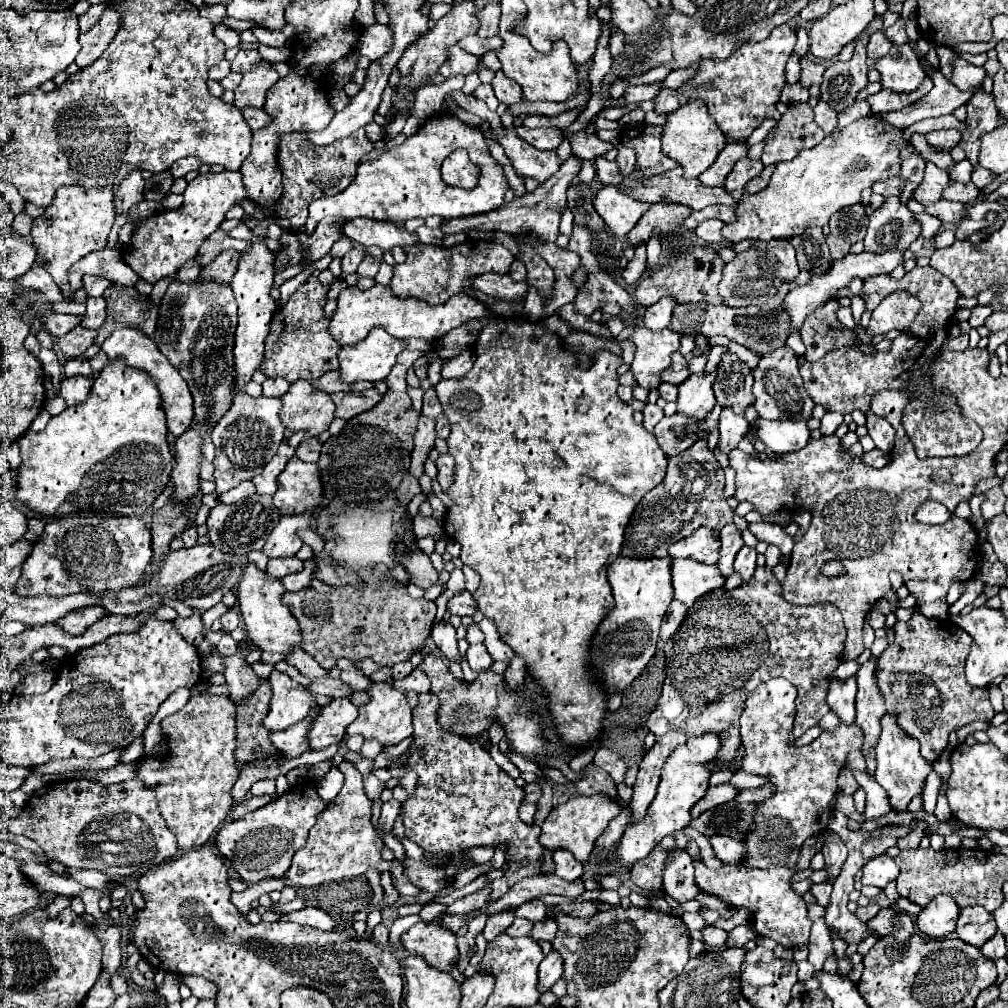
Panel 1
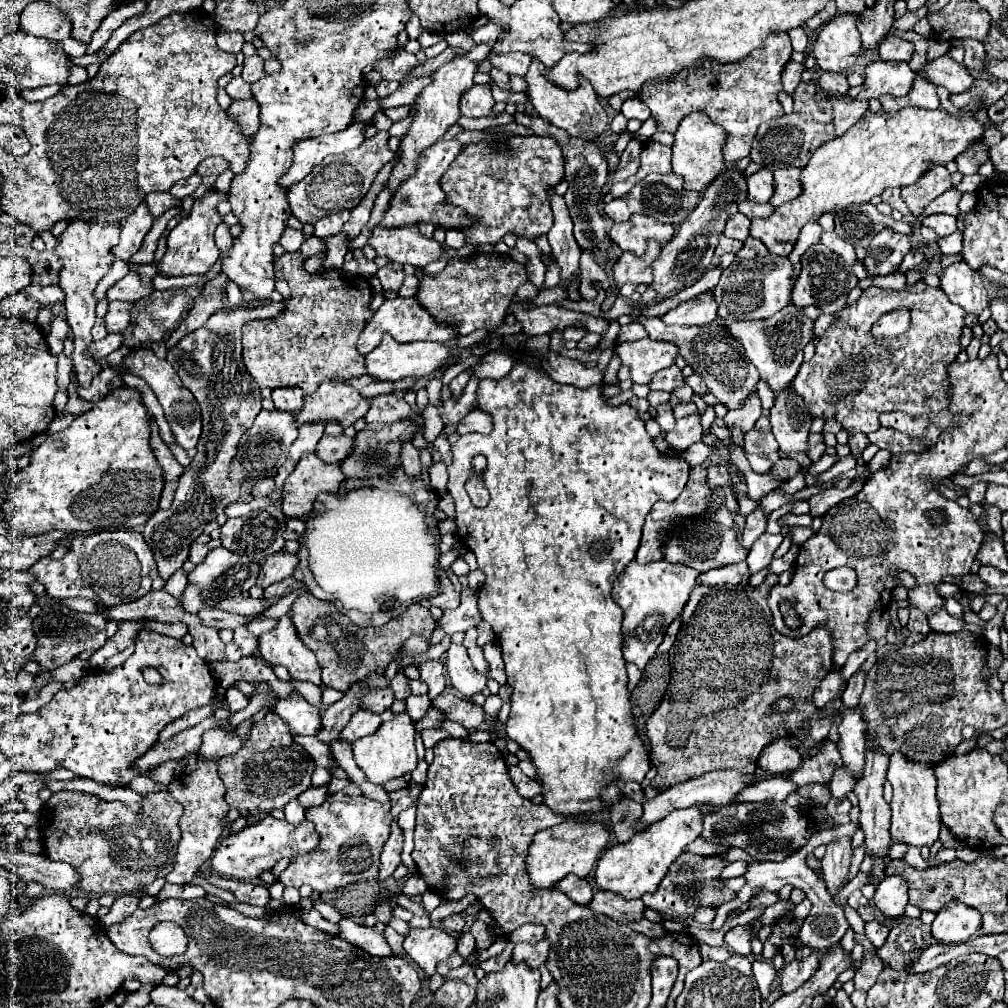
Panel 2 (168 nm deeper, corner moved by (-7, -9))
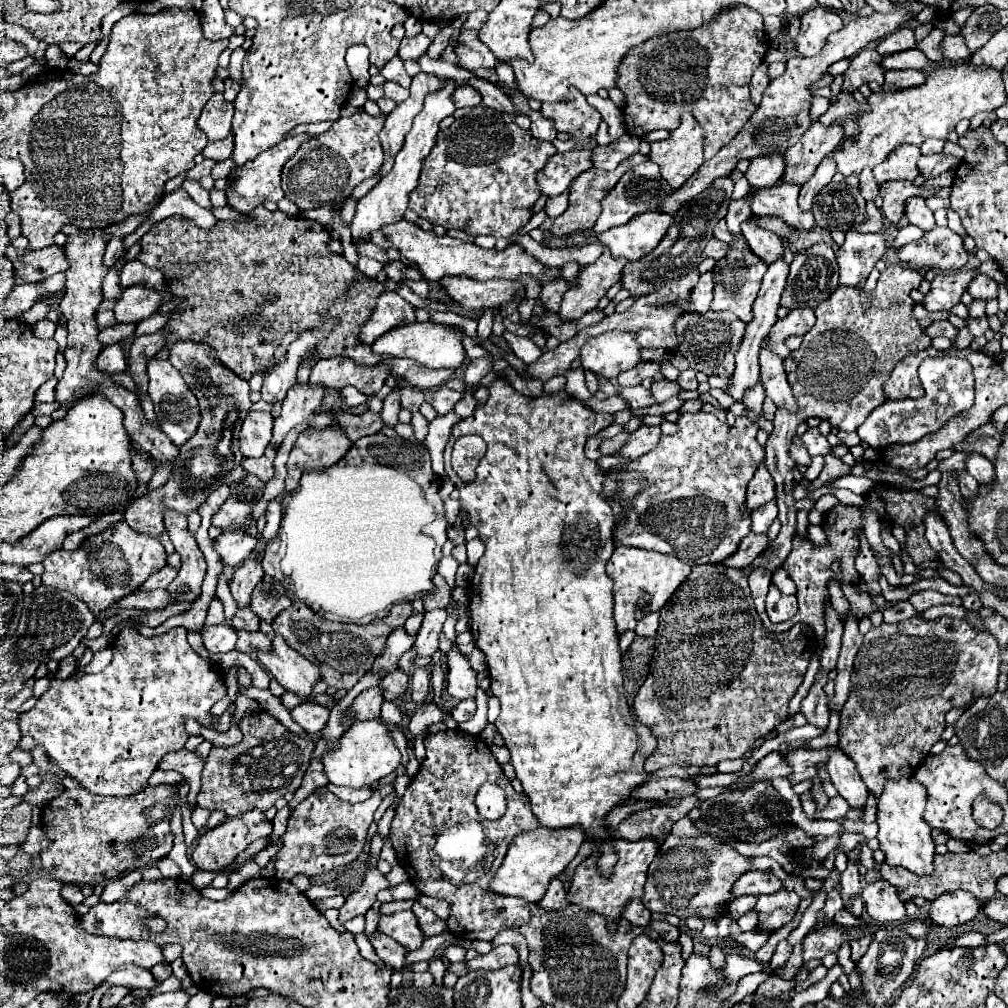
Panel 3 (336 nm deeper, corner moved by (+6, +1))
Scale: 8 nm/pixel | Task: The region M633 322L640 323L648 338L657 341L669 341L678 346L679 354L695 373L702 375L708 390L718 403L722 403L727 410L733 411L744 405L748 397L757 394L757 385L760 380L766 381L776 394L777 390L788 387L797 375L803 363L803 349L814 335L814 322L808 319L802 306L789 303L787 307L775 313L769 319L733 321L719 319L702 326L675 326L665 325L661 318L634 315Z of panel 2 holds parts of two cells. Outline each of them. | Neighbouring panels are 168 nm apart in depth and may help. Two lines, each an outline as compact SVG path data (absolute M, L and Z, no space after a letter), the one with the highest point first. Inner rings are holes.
M792 303L769 319L733 321L717 318L716 321L745 349L745 356L748 356L748 360L758 370L760 379L770 385L774 394L791 385L803 363L802 350L811 340L816 340L814 322L808 319L802 306Z
M634 315L633 322L640 323L648 338L657 341L669 341L678 346L679 354L695 373L702 375L708 390L718 403L722 403L727 410L733 411L744 405L748 397L757 394L760 374L753 363L745 356L745 349L741 348L737 340L729 336L719 322L702 326L665 325L661 318Z

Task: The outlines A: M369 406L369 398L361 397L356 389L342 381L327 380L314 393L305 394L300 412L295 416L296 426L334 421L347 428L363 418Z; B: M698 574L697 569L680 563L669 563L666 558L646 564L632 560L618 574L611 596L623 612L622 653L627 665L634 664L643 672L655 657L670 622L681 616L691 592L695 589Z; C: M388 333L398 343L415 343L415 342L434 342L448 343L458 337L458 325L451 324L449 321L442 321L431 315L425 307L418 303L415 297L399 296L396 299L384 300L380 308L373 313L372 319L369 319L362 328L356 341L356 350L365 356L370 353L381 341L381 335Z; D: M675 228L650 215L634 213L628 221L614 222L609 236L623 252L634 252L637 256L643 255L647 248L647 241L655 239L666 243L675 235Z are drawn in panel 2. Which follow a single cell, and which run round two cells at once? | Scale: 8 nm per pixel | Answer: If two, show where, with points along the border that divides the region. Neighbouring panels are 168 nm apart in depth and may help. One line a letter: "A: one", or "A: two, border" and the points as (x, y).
A: one
B: one
C: one
D: one

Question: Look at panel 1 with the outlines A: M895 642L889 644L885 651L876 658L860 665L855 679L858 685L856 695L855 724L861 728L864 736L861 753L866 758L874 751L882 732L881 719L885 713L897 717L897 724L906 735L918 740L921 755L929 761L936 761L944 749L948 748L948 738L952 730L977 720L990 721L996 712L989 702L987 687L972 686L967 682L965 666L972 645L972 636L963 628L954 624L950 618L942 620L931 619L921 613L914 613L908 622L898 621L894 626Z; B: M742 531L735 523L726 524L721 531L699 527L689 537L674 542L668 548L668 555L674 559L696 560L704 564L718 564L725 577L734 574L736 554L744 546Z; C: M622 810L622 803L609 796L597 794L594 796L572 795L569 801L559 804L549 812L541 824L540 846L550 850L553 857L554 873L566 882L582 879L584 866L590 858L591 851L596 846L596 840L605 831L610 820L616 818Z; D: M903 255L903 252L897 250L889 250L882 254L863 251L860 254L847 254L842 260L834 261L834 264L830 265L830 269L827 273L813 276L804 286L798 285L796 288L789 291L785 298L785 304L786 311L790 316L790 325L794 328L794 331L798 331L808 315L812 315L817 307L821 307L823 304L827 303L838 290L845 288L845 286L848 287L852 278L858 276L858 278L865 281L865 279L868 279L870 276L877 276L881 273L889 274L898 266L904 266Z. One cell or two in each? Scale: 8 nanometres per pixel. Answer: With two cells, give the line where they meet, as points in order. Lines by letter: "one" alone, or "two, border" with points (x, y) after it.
A: two, border (877, 658), (875, 663), (875, 683), (882, 695), (887, 712)
B: two, border (719, 532), (721, 545), (716, 563)
C: two, border (552, 853), (559, 848), (566, 849), (583, 863)
D: one

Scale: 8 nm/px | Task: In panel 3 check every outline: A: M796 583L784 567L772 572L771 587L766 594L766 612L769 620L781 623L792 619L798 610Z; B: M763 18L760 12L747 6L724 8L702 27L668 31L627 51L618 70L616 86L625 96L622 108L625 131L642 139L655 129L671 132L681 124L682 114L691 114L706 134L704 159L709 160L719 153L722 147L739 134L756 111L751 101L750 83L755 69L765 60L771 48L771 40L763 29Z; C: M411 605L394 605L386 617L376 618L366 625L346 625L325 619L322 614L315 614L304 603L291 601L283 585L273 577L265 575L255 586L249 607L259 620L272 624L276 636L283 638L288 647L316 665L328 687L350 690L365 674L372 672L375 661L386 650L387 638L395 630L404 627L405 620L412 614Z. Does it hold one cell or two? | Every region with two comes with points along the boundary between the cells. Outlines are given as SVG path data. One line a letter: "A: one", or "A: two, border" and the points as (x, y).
A: two, border (771, 584), (783, 594), (795, 596)
B: one
C: two, border (294, 602), (282, 612), (272, 623)

